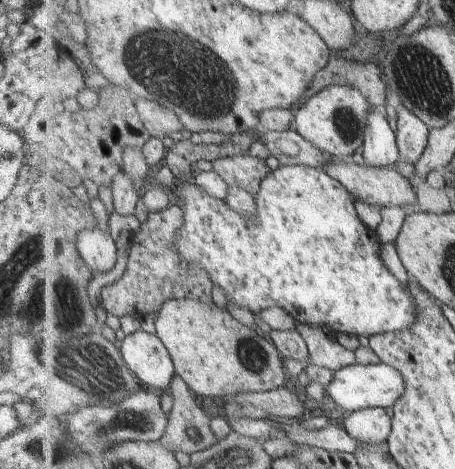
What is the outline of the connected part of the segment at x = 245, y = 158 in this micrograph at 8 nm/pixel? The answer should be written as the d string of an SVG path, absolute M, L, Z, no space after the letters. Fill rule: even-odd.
M249 154L220 157L213 160L212 166L228 185L241 188L253 198L257 197L261 182L272 174L265 160L251 157Z

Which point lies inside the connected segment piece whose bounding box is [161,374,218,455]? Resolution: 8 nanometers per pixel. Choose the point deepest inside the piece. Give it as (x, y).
(190, 430)

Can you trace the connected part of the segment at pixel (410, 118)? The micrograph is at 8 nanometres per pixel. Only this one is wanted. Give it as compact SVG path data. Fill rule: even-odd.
M400 103L396 112L398 116L396 138L400 155L408 163L415 165L427 149L430 129L405 104Z

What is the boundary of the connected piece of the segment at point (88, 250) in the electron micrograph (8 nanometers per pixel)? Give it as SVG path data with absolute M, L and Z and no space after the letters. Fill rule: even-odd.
M95 226L79 234L77 247L81 258L94 274L108 272L117 264L115 240Z

